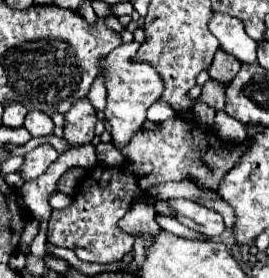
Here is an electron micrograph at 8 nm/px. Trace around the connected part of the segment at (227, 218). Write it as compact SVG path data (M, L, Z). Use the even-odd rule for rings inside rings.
M200 199L196 202L219 213L223 217L224 223L227 228L233 227L233 223L235 223L235 212L233 211L232 207L225 203L225 201L209 201Z

